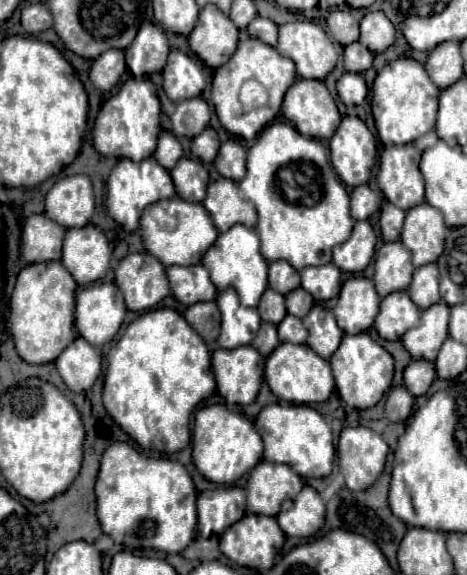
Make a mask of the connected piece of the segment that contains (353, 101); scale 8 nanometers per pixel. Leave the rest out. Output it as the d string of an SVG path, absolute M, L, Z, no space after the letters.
M343 73L343 77L337 81L337 93L345 105L361 105L367 97L367 85L363 75Z

